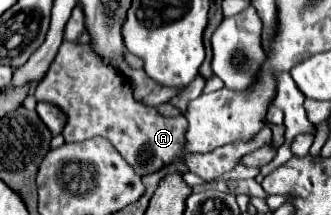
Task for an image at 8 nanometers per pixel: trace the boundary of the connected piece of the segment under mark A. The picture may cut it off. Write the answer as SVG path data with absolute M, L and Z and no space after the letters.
M64 40L50 70L38 82L34 96L38 102L56 104L66 114L66 126L62 132L66 142L82 142L92 136L106 136L140 176L154 174L174 162L184 162L190 172L210 182L230 172L244 154L270 144L272 140L270 126L264 126L248 142L230 142L228 146L218 146L208 154L188 152L184 148L184 130L188 128L188 120L184 116L164 118L156 112L156 108L136 102L128 80L110 62L100 58L90 44Z

